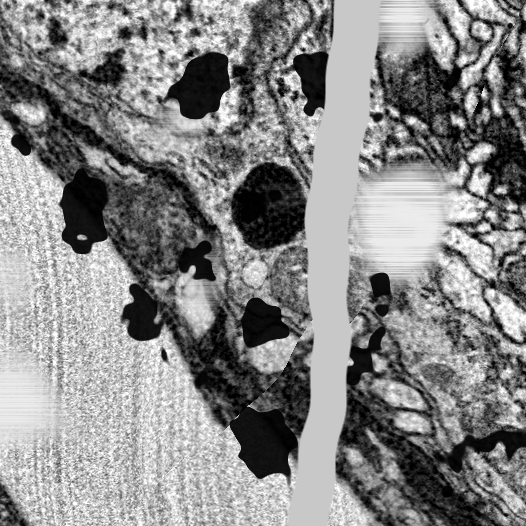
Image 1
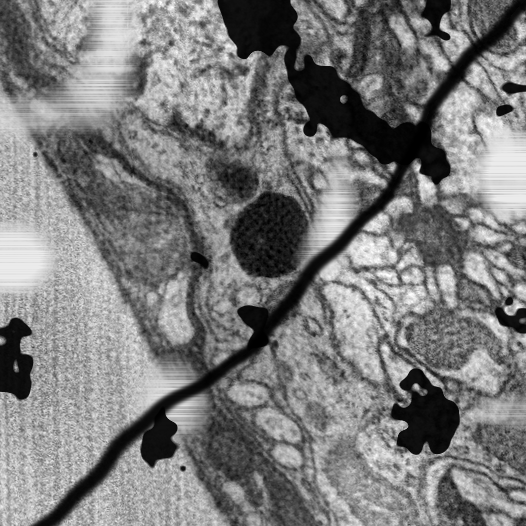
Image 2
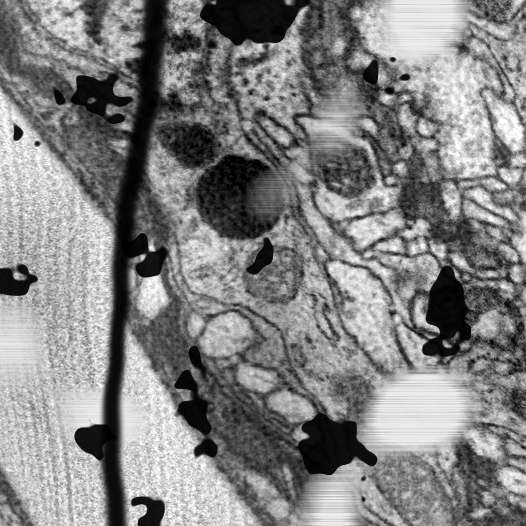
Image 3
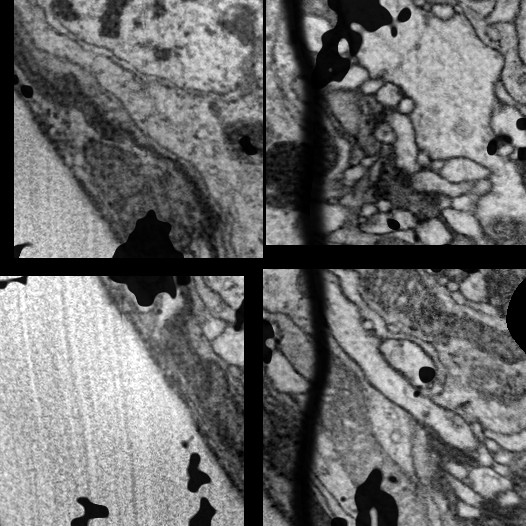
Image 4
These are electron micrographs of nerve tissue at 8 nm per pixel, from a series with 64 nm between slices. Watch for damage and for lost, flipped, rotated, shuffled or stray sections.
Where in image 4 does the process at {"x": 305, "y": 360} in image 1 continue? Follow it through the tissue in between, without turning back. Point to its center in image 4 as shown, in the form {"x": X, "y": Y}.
{"x": 278, "y": 368}

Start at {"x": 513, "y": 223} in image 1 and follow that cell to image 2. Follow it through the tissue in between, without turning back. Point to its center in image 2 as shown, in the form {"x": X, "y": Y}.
{"x": 414, "y": 275}

